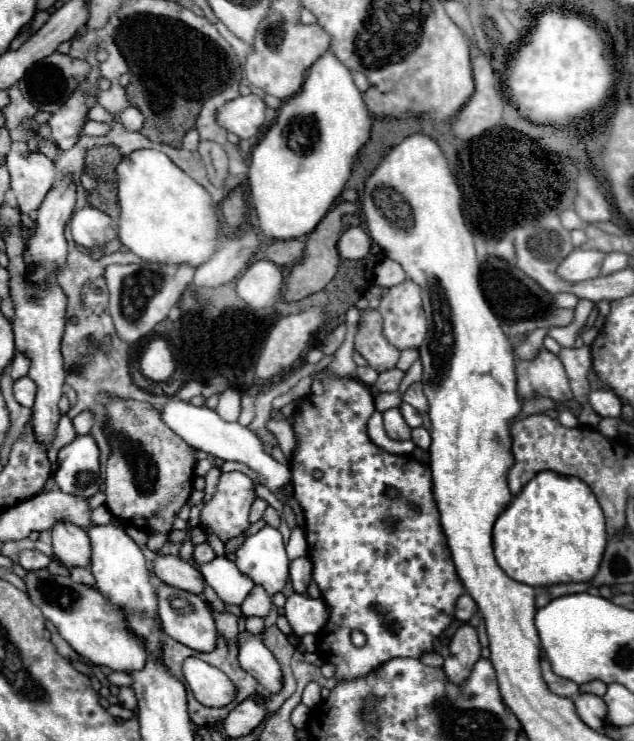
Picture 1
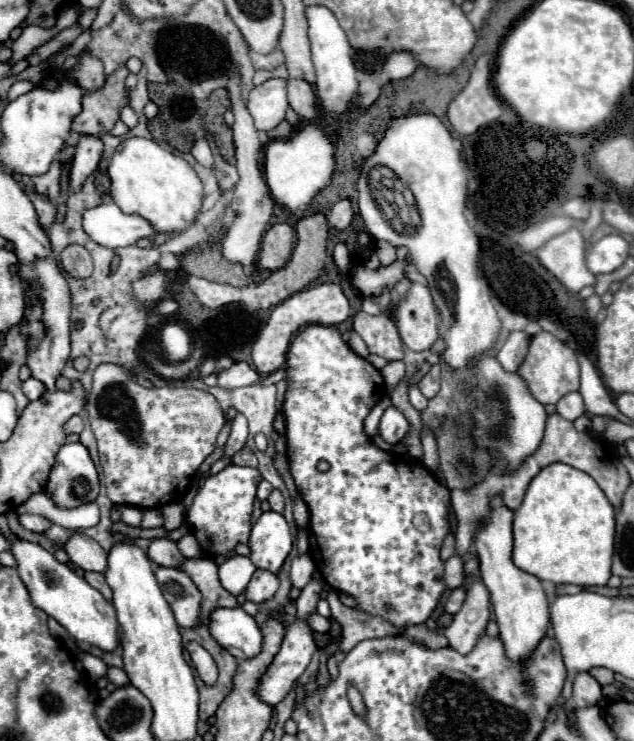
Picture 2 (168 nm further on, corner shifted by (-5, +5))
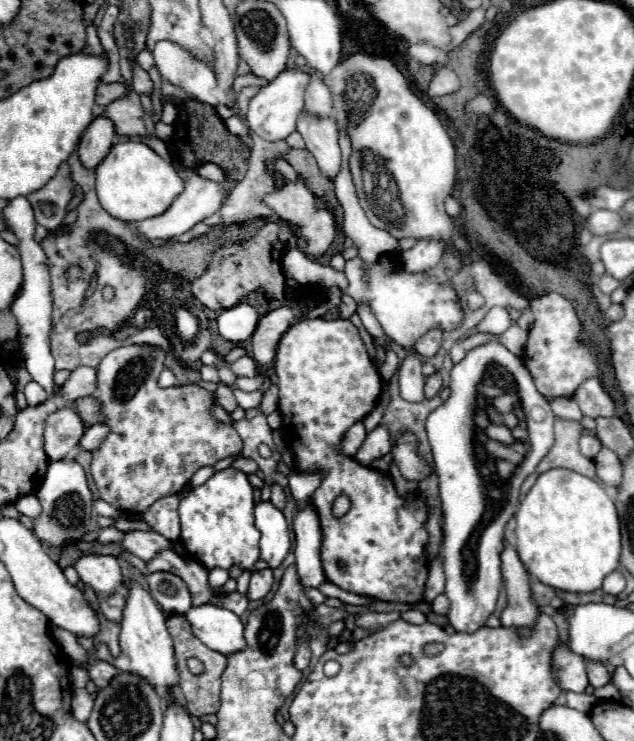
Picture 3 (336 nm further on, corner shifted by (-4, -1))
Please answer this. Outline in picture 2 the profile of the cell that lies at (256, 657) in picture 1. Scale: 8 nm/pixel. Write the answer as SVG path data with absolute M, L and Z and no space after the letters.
M241 606L231 610L219 608L211 612L209 634L217 640L221 648L225 648L237 662L245 658L253 658L261 652L261 630L253 616L249 616Z

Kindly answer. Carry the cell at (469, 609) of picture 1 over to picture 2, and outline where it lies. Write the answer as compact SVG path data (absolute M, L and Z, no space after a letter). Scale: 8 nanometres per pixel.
M455 588L455 590L451 590L451 594L449 594L447 602L445 602L445 612L455 614L455 612L461 608L463 600L465 600L465 590L463 590L463 588Z

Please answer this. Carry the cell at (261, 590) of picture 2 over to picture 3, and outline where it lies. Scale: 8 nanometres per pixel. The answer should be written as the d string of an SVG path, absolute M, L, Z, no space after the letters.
M266 568L266 570L260 570L260 572L252 572L252 578L250 578L250 588L248 588L248 600L264 600L266 594L270 592L272 588L272 570Z

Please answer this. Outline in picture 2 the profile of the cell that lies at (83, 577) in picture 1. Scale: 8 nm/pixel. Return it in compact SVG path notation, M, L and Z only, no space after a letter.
M87 572L85 574L85 580L93 586L93 588L97 588L107 600L111 600L111 588L107 586L107 582L105 582L105 578L103 578L103 574L97 574L97 572Z

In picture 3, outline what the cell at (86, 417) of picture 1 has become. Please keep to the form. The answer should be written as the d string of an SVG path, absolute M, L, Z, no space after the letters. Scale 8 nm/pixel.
M58 410L48 416L44 432L44 450L48 460L64 458L82 438L84 424L72 410Z

